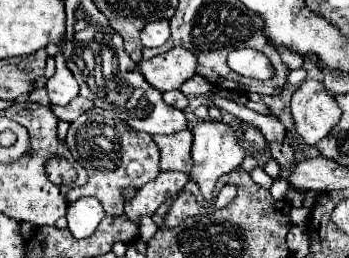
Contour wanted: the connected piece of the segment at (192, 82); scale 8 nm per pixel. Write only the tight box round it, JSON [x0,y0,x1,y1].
[181,75,213,95]

